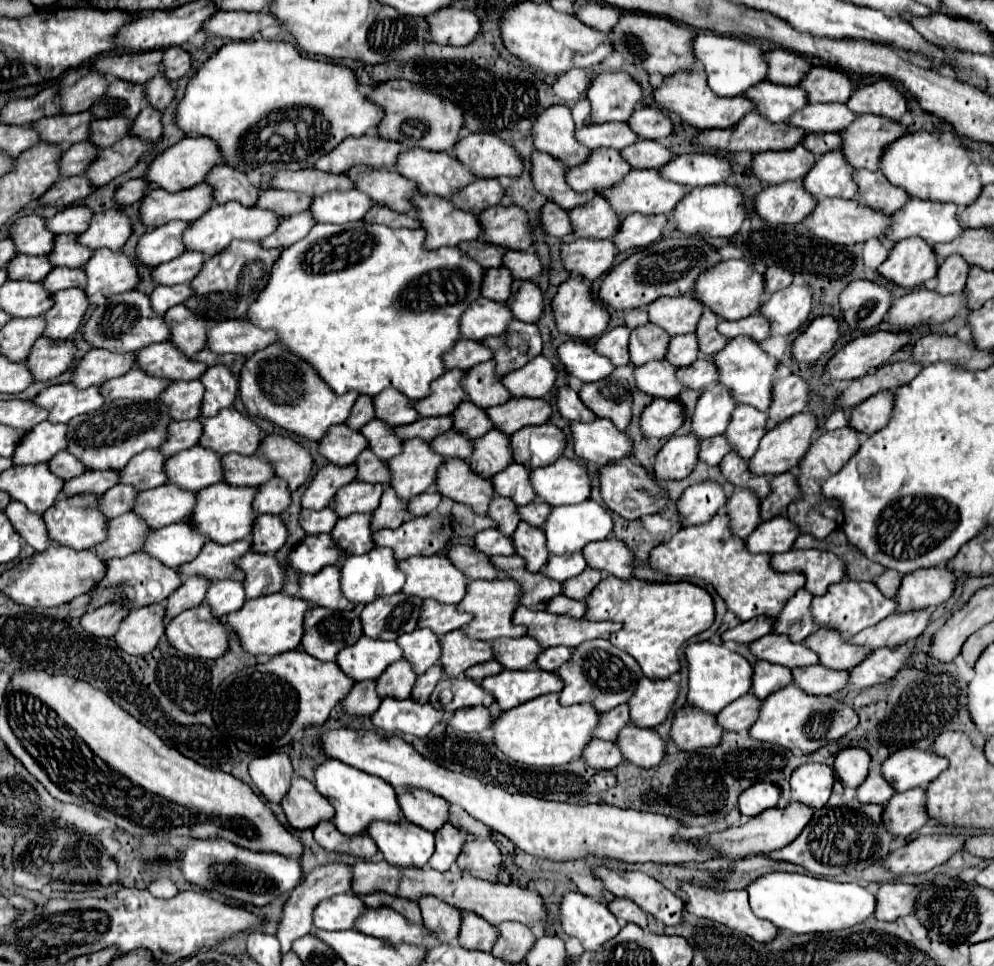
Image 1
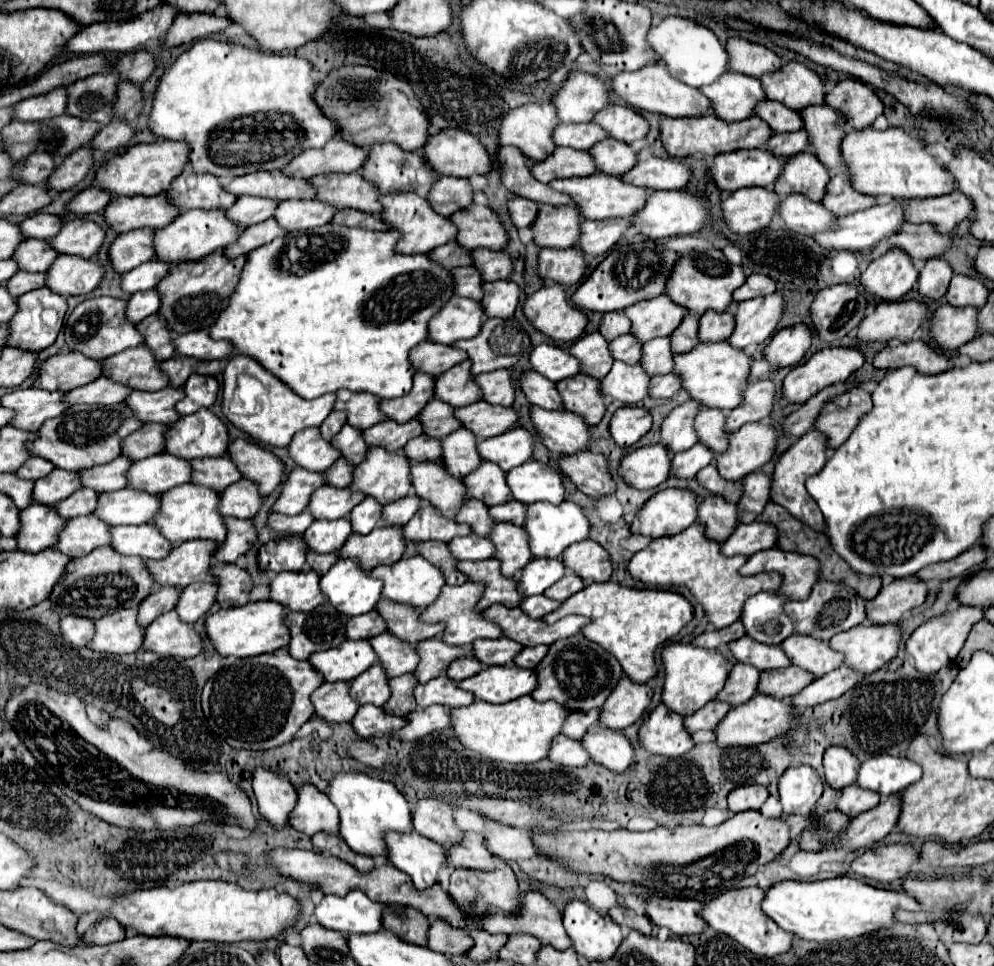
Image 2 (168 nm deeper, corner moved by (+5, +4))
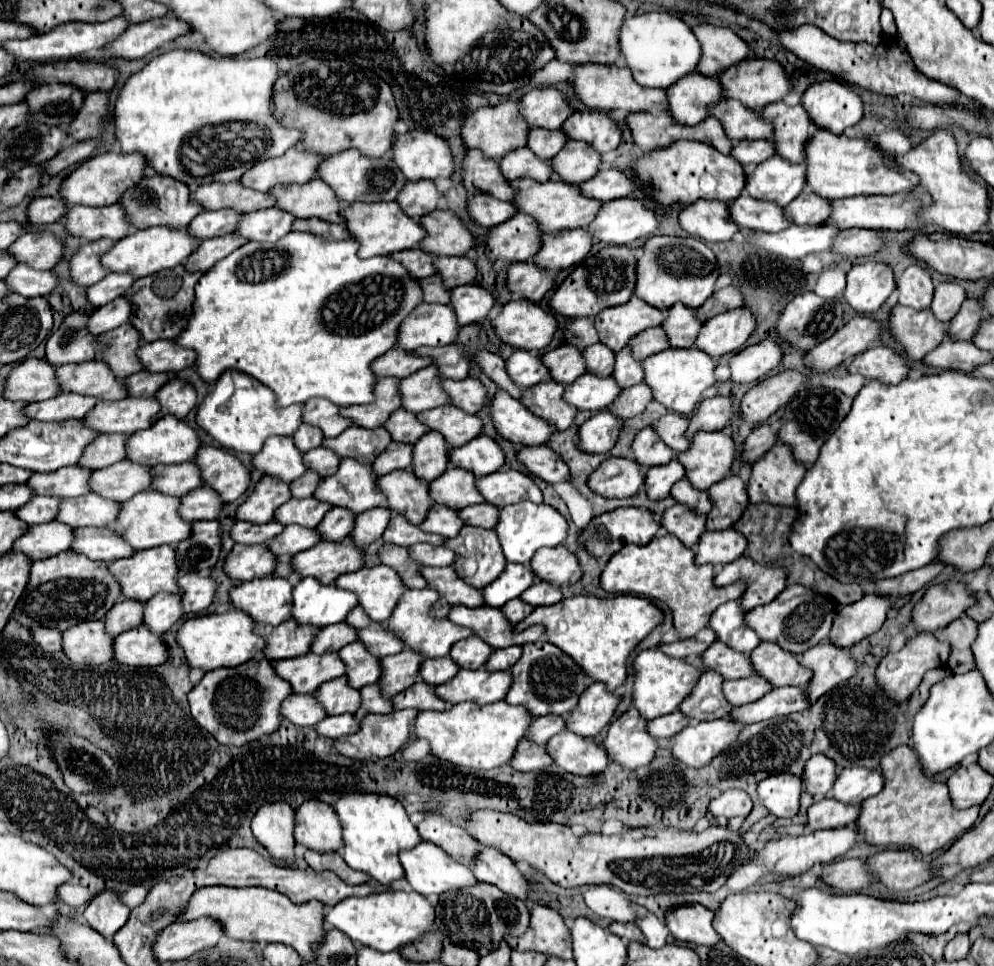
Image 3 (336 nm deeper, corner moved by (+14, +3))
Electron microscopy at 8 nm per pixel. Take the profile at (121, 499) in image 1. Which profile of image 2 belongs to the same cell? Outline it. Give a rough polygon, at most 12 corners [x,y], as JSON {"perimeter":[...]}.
{"perimeter":[[81,488],[57,504],[61,516],[93,514],[99,492]]}

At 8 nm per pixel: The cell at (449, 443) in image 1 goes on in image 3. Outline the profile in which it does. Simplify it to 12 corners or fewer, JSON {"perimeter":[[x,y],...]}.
{"perimeter":[[390,443],[374,463],[374,475],[410,469],[412,445]]}

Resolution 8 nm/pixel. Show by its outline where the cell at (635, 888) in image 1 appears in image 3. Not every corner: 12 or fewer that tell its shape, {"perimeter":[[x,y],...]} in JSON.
{"perimeter":[[702,905],[666,913],[670,933],[692,945],[720,941]]}

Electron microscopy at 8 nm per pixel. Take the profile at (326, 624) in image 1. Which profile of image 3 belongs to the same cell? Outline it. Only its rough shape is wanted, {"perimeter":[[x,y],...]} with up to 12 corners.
{"perimeter":[[284,621],[256,625],[268,661],[310,651],[316,627]]}

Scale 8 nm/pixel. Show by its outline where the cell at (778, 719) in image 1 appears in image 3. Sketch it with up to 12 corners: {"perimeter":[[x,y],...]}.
{"perimeter":[[730,717],[686,725],[670,755],[708,765],[738,737]]}

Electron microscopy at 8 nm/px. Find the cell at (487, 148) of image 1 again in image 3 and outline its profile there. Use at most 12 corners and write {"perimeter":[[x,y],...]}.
{"perimeter":[[430,131],[396,135],[408,181],[450,177],[448,143]]}

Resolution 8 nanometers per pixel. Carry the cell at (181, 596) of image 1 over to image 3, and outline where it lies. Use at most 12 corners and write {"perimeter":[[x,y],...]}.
{"perimeter":[[144,603],[114,605],[104,617],[106,633],[116,637],[138,627]]}

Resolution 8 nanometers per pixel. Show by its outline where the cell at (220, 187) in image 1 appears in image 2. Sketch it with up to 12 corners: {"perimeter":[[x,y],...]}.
{"perimeter":[[185,168],[169,188],[173,204],[231,208],[217,176]]}

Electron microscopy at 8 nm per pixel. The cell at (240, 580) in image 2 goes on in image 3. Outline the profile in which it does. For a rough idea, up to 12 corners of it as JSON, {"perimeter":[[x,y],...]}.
{"perimeter":[[198,573],[178,577],[182,611],[212,603],[216,583]]}

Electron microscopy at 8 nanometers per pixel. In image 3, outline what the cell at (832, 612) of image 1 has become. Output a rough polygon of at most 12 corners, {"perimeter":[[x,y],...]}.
{"perimeter":[[788,585],[746,627],[794,655],[828,637],[840,607]]}

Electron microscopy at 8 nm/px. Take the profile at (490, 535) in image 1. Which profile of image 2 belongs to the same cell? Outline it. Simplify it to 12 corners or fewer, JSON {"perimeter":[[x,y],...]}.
{"perimeter":[[475,534],[451,540],[457,560],[495,556],[491,540]]}

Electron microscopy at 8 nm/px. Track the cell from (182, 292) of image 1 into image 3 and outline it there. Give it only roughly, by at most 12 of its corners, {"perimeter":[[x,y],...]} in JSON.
{"perimeter":[[118,297],[88,317],[88,331],[100,335],[128,323],[134,307]]}

